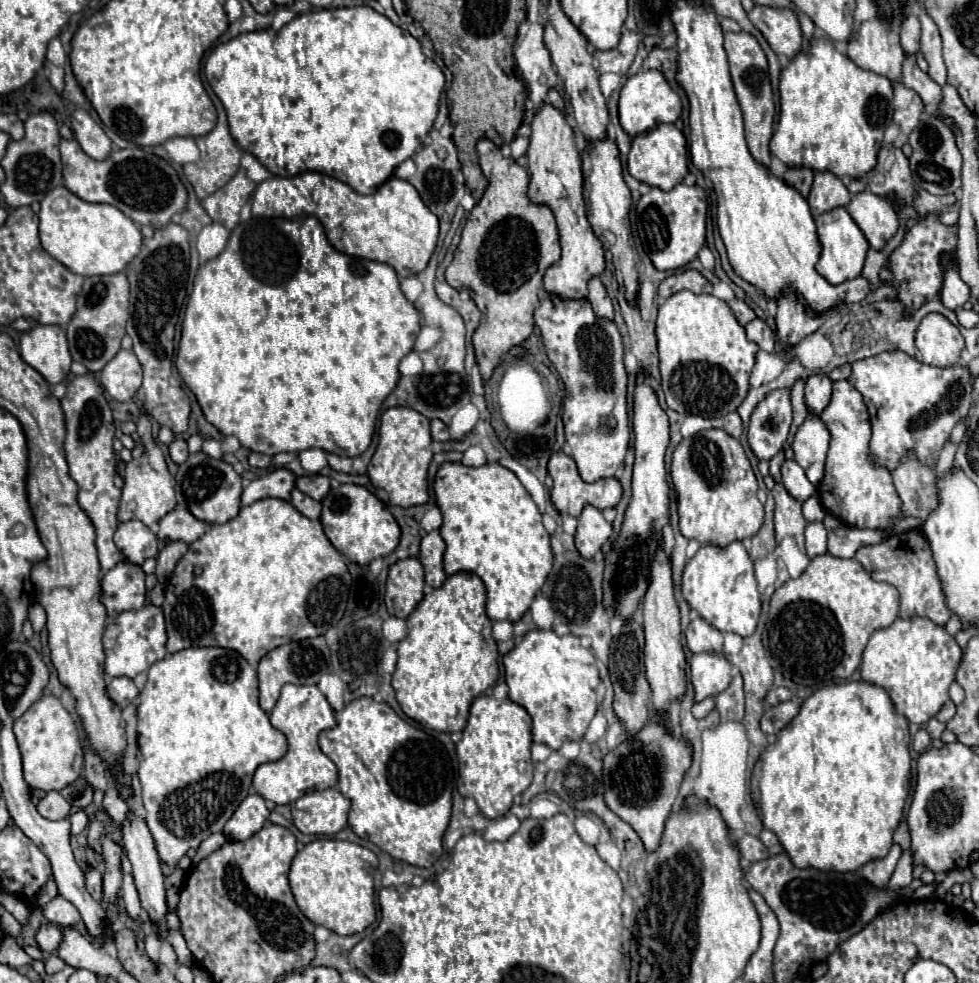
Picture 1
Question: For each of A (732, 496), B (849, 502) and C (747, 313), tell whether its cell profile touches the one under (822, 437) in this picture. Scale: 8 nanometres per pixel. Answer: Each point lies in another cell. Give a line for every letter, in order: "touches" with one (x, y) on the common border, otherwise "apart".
A: apart
B: touches (828, 447)
C: apart

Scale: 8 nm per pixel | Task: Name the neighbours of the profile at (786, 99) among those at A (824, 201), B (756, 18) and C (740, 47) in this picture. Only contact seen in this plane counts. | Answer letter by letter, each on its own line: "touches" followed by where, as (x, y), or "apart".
A: touches (831, 171)
B: touches (793, 55)
C: touches (771, 138)

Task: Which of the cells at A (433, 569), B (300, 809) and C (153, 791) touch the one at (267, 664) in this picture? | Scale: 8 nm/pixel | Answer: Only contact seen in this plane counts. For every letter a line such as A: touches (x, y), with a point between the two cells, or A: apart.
A: apart
B: apart
C: touches (258, 693)

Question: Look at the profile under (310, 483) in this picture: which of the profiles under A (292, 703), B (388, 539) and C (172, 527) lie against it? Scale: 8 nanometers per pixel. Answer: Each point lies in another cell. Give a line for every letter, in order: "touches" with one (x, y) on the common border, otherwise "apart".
A: apart
B: touches (327, 492)
C: apart

